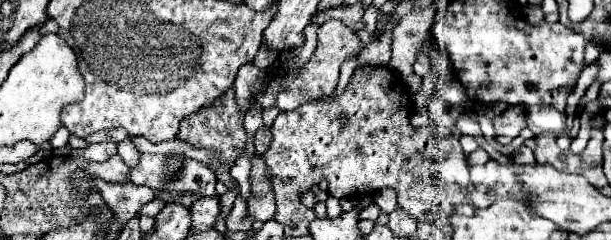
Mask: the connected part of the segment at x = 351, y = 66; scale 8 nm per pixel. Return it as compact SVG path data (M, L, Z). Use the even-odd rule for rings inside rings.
M350 57L350 59L342 65L342 69L340 69L340 83L338 83L336 91L330 95L330 99L334 99L334 97L338 97L338 95L342 95L342 93L344 93L344 87L348 85L348 81L350 81L350 77L352 77L352 73L354 73L354 69L356 69L356 67L358 67L356 57Z

